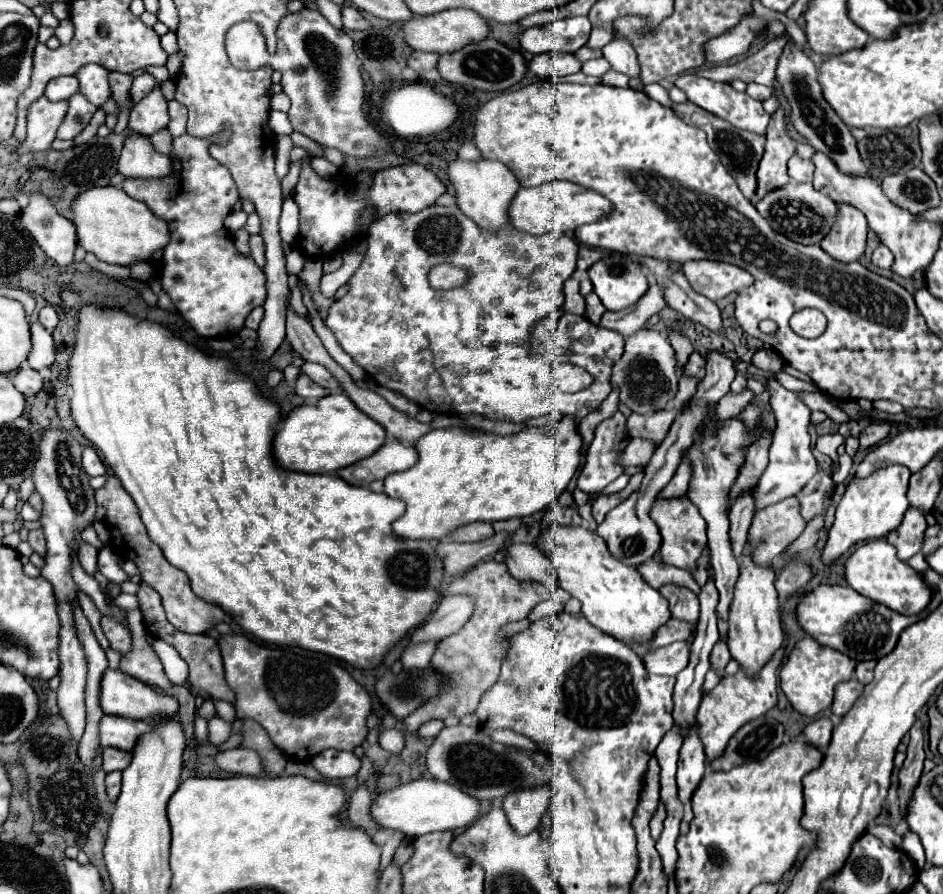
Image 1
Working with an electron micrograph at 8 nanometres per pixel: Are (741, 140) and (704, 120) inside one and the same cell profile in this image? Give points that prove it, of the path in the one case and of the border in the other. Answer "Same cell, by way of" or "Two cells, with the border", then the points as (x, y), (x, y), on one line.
Same cell, by way of (727, 126)

